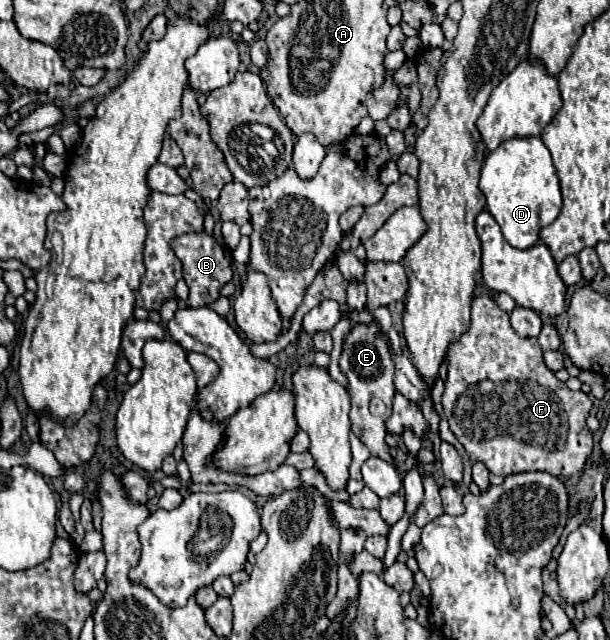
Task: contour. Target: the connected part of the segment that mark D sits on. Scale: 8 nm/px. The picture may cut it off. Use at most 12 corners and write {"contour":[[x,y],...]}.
{"contour":[[539,136],[483,162],[479,188],[503,238],[535,246],[563,206]]}

